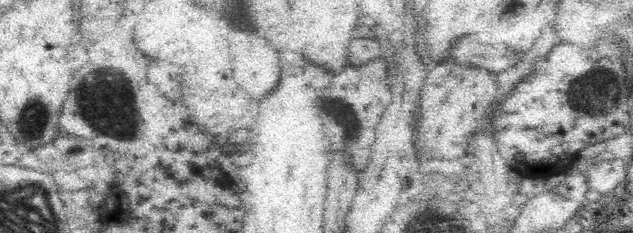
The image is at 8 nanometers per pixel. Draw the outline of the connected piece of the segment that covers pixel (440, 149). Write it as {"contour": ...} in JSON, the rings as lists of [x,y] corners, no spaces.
{"contour":[[[446,55],[441,62],[438,62],[435,66],[429,68],[427,77],[425,78],[425,83],[422,85],[421,88],[421,93],[420,93],[421,99],[416,104],[416,110],[414,110],[415,116],[413,122],[413,128],[415,132],[413,146],[414,146],[416,158],[418,160],[418,166],[421,172],[424,171],[424,167],[427,165],[428,160],[432,160],[432,158],[436,158],[437,162],[439,163],[449,162],[451,163],[451,165],[458,164],[458,163],[463,164],[465,166],[465,174],[466,174],[466,170],[471,166],[471,164],[465,159],[465,156],[462,152],[464,151],[464,147],[472,147],[467,139],[470,137],[470,134],[474,133],[474,128],[476,128],[481,118],[485,116],[486,110],[490,107],[490,104],[493,102],[493,99],[498,94],[496,77],[497,77],[497,73],[494,73],[491,70],[486,70],[485,68],[480,68],[479,66],[476,66],[474,64],[472,64],[472,66],[463,66],[462,64],[458,64],[453,60],[453,57],[450,57],[449,55]]]}

